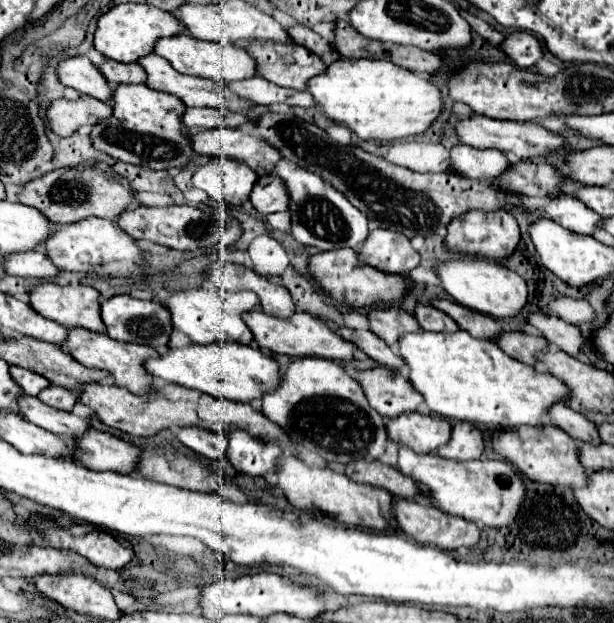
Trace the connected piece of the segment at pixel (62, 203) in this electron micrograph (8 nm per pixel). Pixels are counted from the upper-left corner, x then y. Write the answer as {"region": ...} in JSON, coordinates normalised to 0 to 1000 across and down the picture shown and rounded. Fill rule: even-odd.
{"region":[[[143,265],[143,268],[117,268],[117,271],[91,271],[75,278],[65,287],[49,291],[49,297],[36,300],[33,326],[65,335],[81,348],[85,358],[124,358],[143,348],[169,348],[192,352],[202,339],[225,332],[218,319],[218,303],[212,294],[199,294],[199,287],[182,268]]]}

